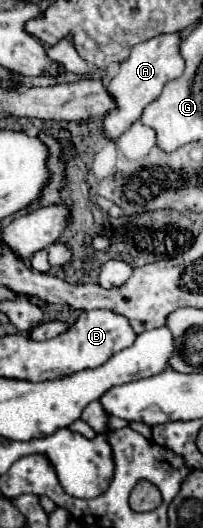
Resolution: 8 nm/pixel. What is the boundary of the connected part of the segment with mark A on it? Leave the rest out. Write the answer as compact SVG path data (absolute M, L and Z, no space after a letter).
M163 34L131 48L129 58L119 64L117 76L107 84L107 92L113 98L115 108L109 110L101 120L101 132L105 138L117 140L121 134L125 134L141 118L145 106L159 98L165 82L175 80L183 74L185 62L179 56L179 40L179 34Z

